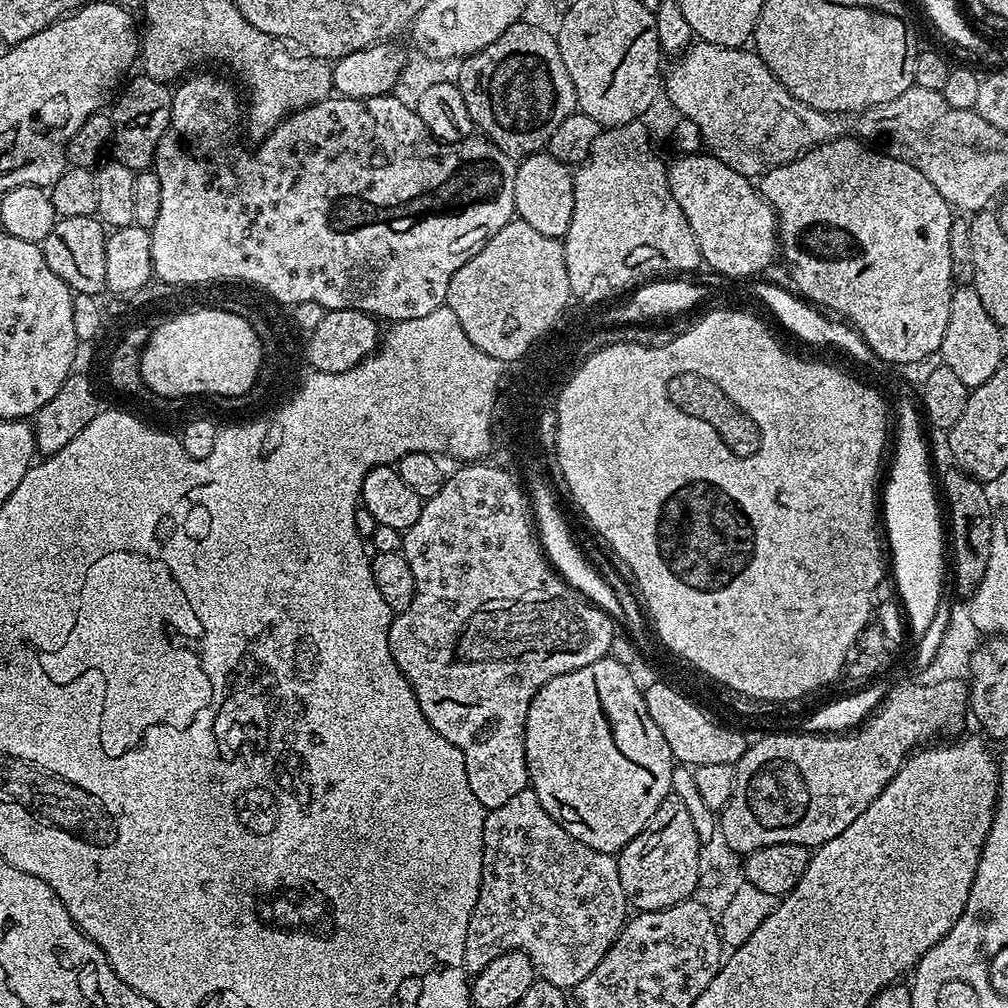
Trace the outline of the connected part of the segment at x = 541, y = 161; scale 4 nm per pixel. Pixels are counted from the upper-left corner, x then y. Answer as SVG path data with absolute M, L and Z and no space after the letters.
M546 150L525 156L516 164L514 174L515 215L524 220L526 226L534 226L538 234L560 240L568 232L574 210L573 175L573 169L569 165L558 162L558 158Z

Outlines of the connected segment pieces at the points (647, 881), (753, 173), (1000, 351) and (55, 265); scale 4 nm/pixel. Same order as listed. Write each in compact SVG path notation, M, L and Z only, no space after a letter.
M668 793L644 829L616 856L618 878L622 878L629 905L636 912L653 912L689 899L702 873L701 847L685 805L678 796Z
M693 42L684 49L679 57L680 64L667 69L662 80L662 92L672 103L683 119L695 122L698 130L702 130L704 148L711 155L718 157L730 170L738 170L749 178L759 177L777 164L786 164L789 160L805 153L817 144L827 140L839 140L849 131L843 115L814 110L814 106L806 106L806 102L798 102L774 78L774 74L762 62L755 50L743 48L719 48L717 44Z
M957 287L950 306L950 322L939 351L939 355L944 356L943 367L954 370L969 390L982 386L1006 358L1004 340L1000 336L1003 336L1002 329L990 318L990 314L986 314L986 306L982 306L982 298L978 298L975 288Z
M96 216L57 219L54 230L46 234L42 242L46 266L66 282L73 293L81 292L94 297L101 295L108 287L106 282L106 228Z

